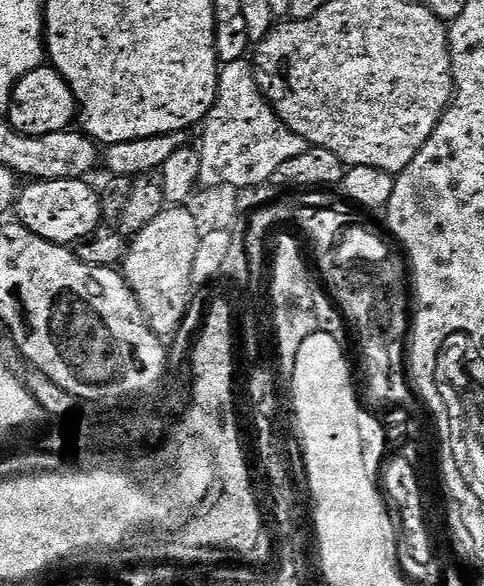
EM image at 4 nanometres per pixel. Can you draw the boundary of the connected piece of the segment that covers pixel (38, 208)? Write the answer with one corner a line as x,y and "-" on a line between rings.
86,178
28,182
17,196
18,222
50,243
82,243
103,223
103,200
100,192
94,191
87,182

